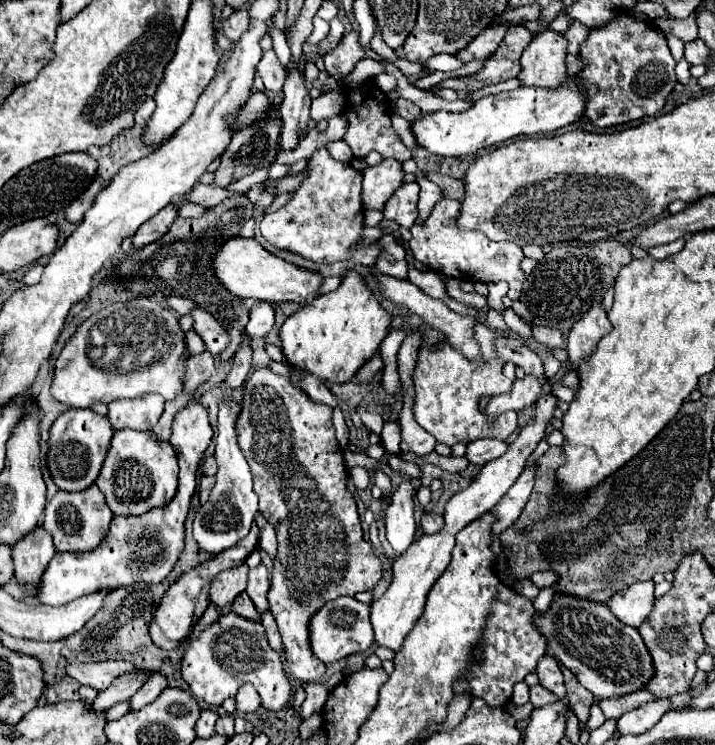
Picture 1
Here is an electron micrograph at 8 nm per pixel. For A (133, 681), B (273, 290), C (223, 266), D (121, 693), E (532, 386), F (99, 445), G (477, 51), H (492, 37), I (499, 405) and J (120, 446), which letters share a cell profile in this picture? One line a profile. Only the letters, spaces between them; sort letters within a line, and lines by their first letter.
A D
B C
E I
F
G H
J

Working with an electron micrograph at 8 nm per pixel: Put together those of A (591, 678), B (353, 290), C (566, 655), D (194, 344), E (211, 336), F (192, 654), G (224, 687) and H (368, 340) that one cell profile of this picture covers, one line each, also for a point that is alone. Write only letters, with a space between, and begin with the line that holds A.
A C
B H
D
E
F G

